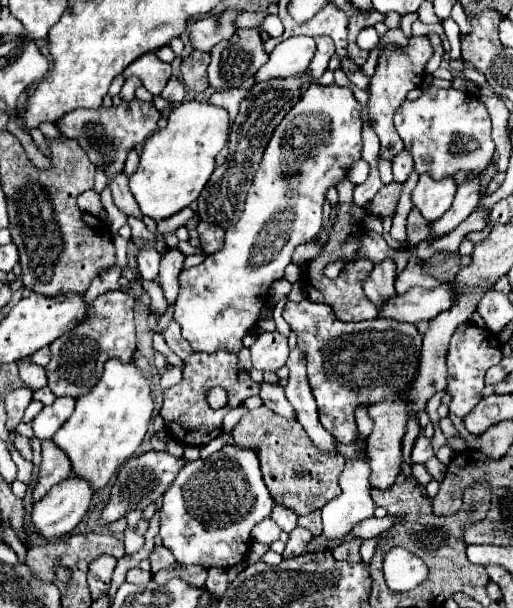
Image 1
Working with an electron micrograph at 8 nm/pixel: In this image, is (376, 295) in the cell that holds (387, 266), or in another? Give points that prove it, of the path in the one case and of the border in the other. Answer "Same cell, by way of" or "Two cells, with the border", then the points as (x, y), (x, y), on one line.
Same cell, by way of (384, 281)

